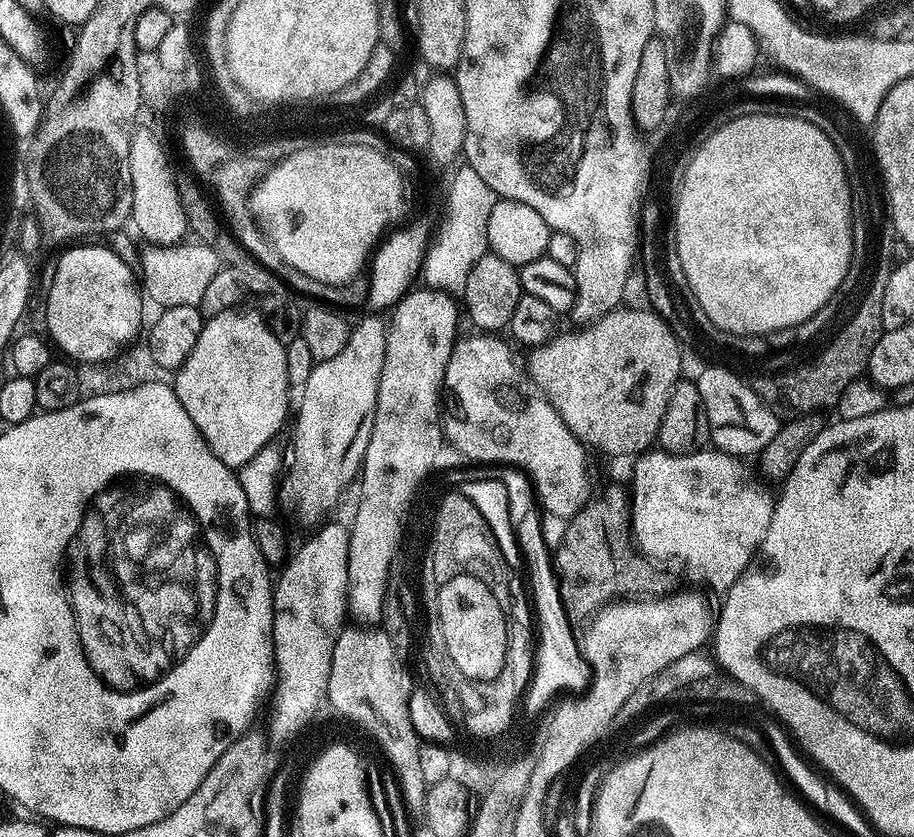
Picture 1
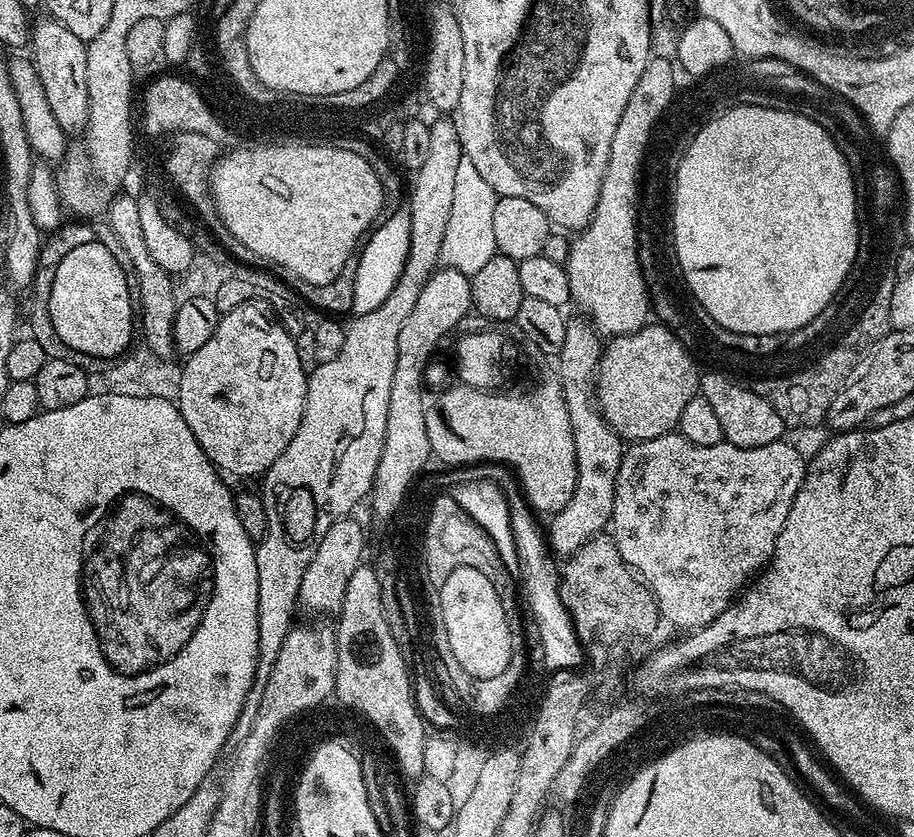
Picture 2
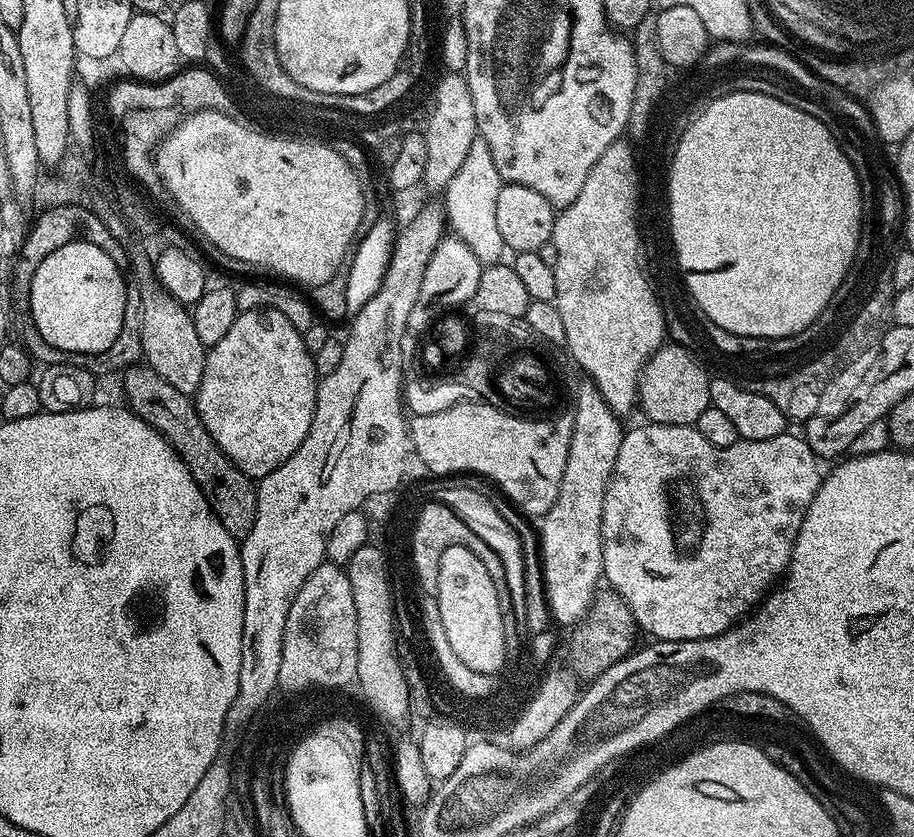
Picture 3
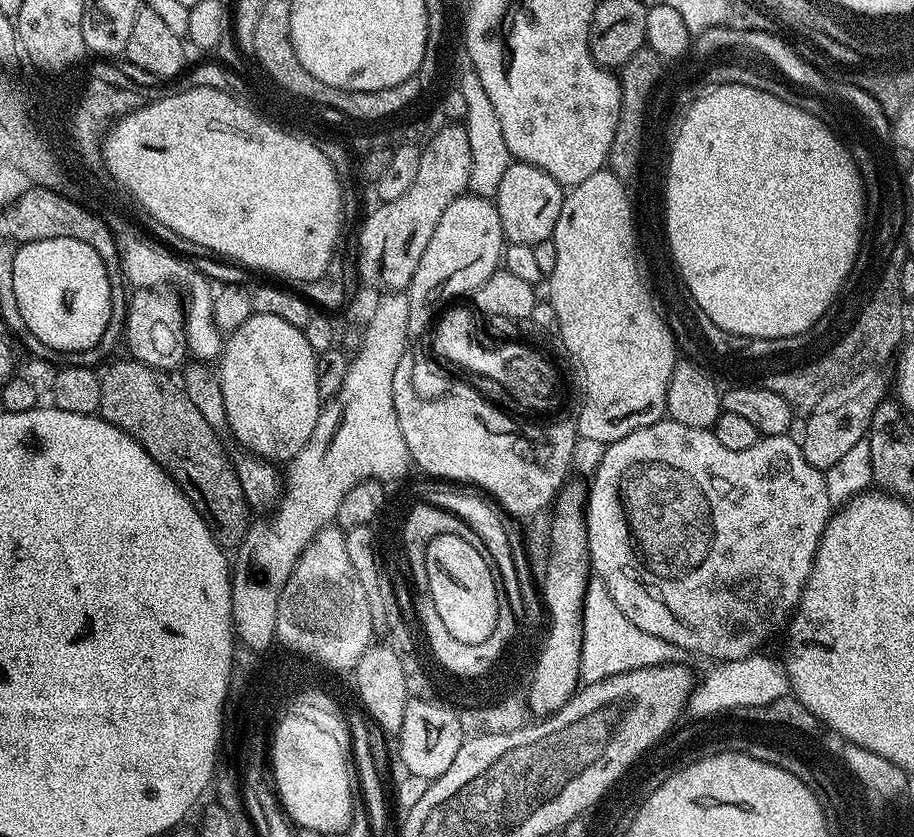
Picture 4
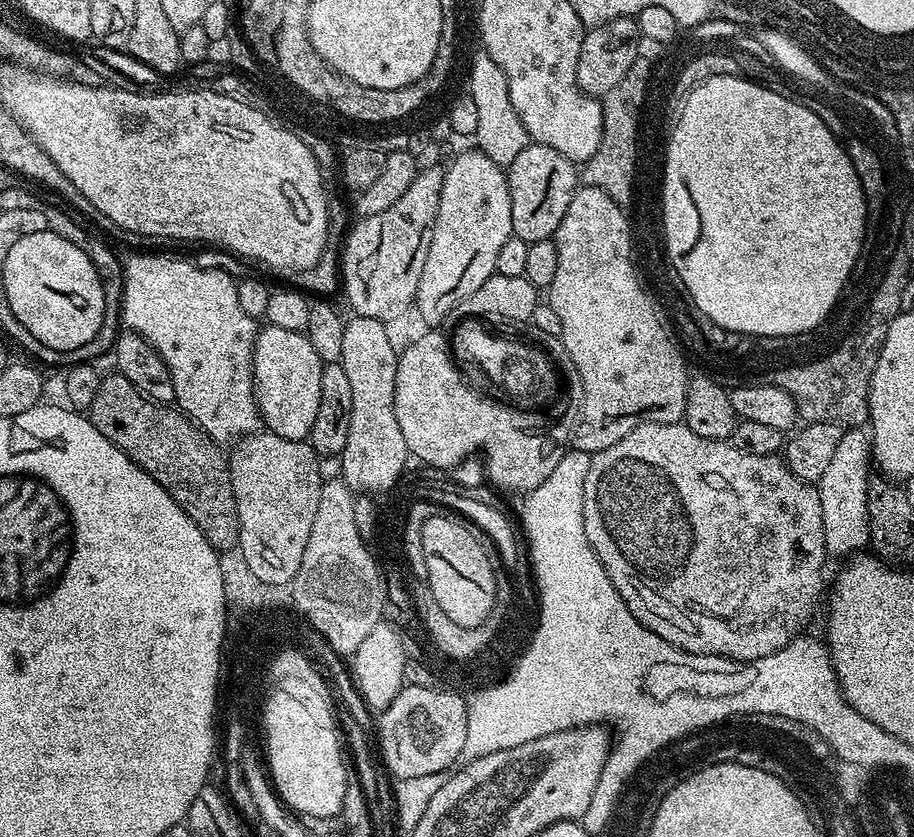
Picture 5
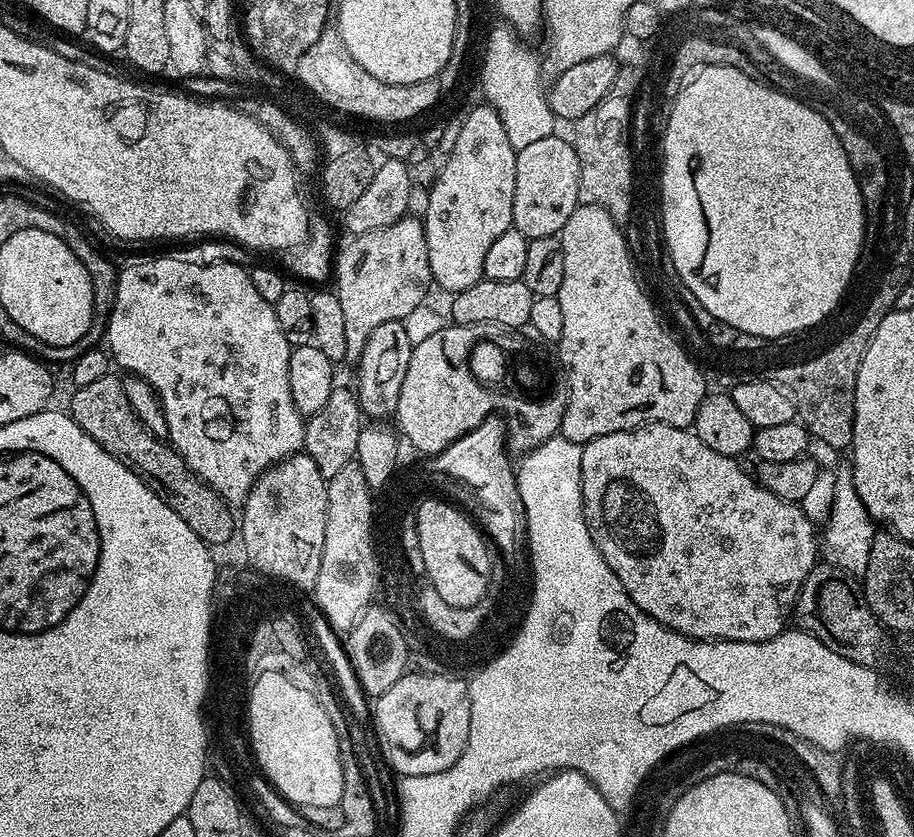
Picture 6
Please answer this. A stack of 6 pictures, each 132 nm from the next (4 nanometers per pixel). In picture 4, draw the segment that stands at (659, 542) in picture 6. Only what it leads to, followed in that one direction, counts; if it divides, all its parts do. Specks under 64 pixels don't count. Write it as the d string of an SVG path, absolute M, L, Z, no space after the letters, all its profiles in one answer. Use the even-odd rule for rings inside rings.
M665 418L657 424L646 426L642 430L634 430L634 434L626 434L626 438L618 438L618 442L607 445L601 451L604 453L601 454L600 461L596 464L596 473L592 476L592 485L589 483L586 488L585 518L588 526L588 563L595 579L601 580L610 590L610 598L614 598L614 602L618 602L618 610L622 610L622 614L626 614L626 618L630 618L630 622L634 622L634 626L638 626L638 630L646 630L646 634L654 634L654 638L662 638L666 642L670 642L681 653L693 652L696 656L705 656L706 659L712 660L711 662L723 662L725 660L745 660L747 656L757 655L763 649L760 647L779 628L781 631L788 621L792 619L792 613L795 612L798 602L802 598L802 590L810 578L810 570L814 566L816 551L820 545L822 534L828 525L828 520L832 517L834 505L830 498L830 490L826 490L824 472L821 469L810 466L810 462L806 462L806 454L800 449L799 443L795 439L791 440L790 437L791 435L788 434L783 436L761 436L759 440L754 442L754 446L748 447L747 450L730 450L727 446L722 446L722 442L718 442L718 438L709 429L682 426L682 422Z

